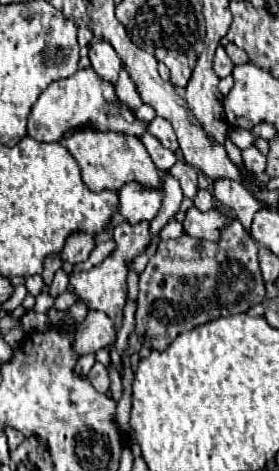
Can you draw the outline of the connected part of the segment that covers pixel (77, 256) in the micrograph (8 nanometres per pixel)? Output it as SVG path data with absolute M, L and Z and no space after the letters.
M75 231L67 237L63 251L59 253L63 261L69 263L83 263L89 259L91 251L95 249L95 237L85 231Z

